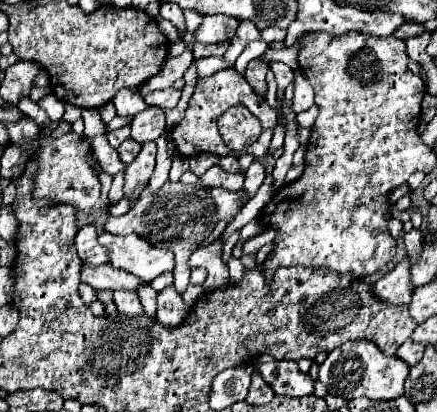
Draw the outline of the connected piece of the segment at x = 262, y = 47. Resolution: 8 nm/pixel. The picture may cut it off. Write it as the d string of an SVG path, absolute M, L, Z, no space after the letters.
M256 40L256 42L248 42L248 46L242 50L242 54L238 56L238 60L234 62L234 68L238 68L244 74L244 66L252 60L262 56L268 50L268 44L264 40Z

